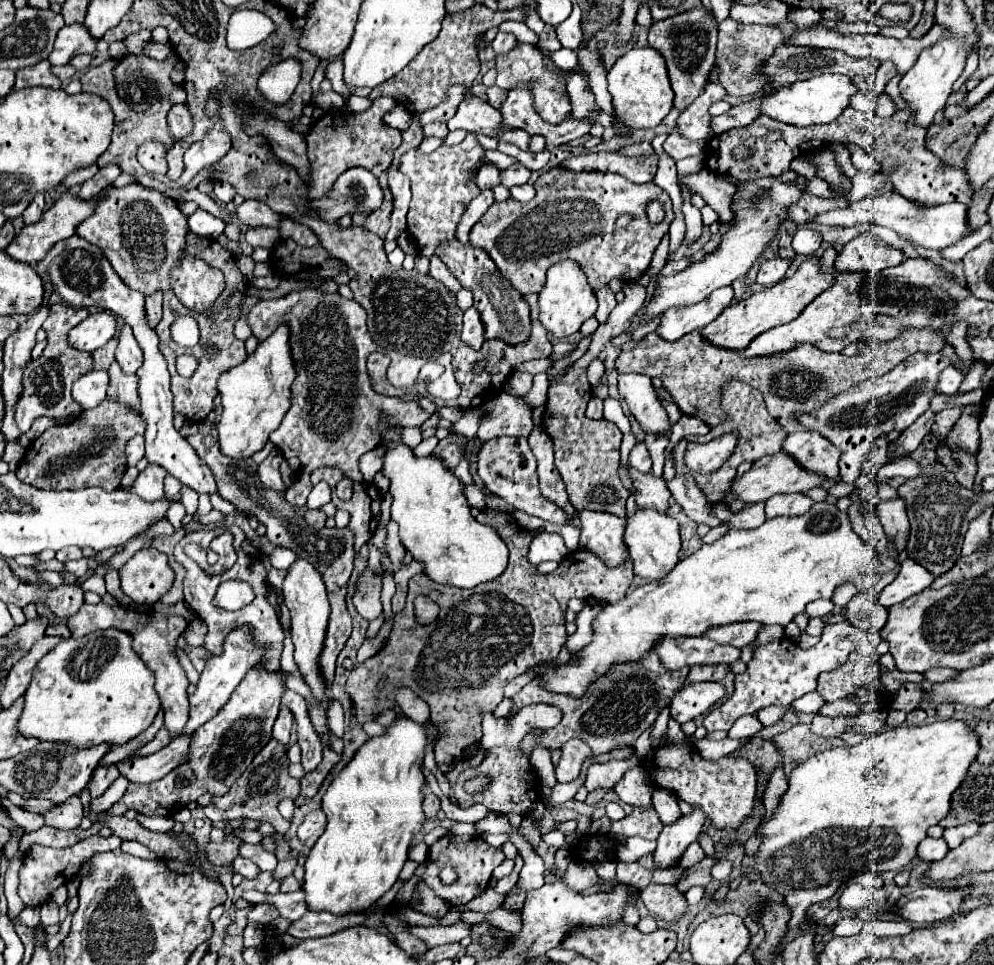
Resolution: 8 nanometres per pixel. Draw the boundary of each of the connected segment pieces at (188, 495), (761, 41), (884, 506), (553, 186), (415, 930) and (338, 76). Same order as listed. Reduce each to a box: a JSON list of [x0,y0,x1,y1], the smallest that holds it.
[[180,485,198,515],[716,19,788,99],[878,497,908,551],[470,167,672,295],[408,921,470,949],[326,60,349,111]]

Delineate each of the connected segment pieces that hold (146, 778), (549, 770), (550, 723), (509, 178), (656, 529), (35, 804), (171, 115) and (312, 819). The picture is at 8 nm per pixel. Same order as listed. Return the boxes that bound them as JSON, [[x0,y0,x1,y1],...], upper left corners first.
[[118,735,192,783],[530,746,557,788],[482,705,562,749],[500,163,530,187],[624,509,680,581],[26,799,58,813],[168,103,192,139],[298,809,326,847]]

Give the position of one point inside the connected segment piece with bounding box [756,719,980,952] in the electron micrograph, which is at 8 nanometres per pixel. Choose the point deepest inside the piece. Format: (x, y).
(849, 808)

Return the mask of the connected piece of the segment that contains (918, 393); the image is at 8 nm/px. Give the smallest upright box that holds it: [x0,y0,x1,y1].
[798,353,950,497]

